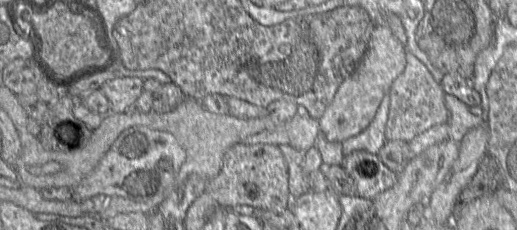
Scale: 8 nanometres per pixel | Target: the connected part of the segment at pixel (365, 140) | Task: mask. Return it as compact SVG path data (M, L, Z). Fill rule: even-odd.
M390 94L383 97L377 112L368 125L359 134L352 136L342 142L344 156L355 150L366 150L373 154L378 154L379 150L386 143L385 128L389 114Z

